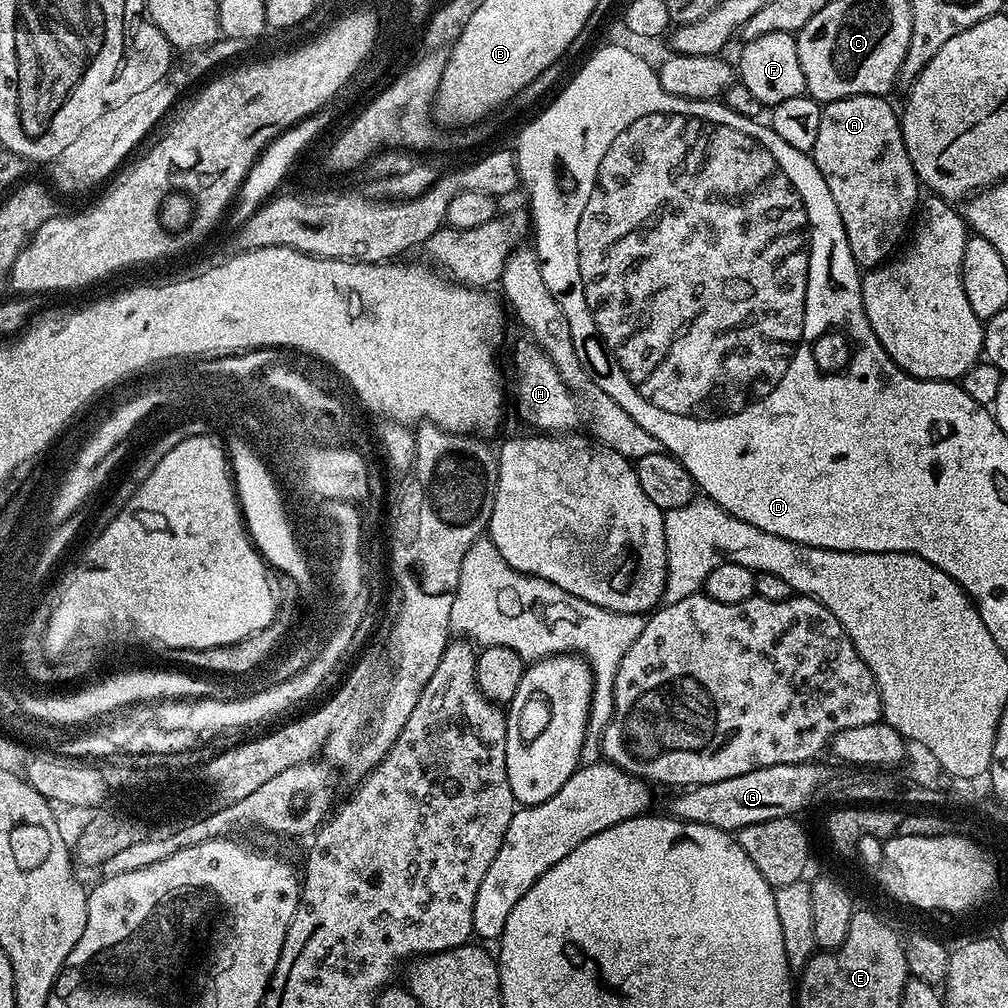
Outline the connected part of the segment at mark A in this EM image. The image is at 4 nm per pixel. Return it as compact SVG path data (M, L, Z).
M851 96L831 100L823 105L820 109L822 122L818 125L818 138L810 153L822 178L826 178L826 186L830 186L834 206L838 206L842 226L850 242L850 254L854 254L857 265L864 270L885 263L897 251L901 243L900 235L903 234L904 227L905 232L909 227L922 196L922 185L916 179L910 154L906 154L906 142L902 138L897 109L892 109L888 102L883 96Z

